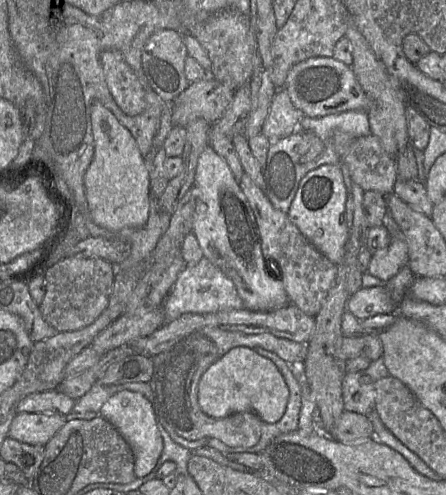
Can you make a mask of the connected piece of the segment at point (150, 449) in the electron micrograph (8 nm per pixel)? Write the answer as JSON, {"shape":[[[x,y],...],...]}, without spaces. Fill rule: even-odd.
{"shape":[[[123,390],[112,395],[101,407],[99,414],[109,421],[130,445],[134,453],[134,473],[137,478],[149,474],[163,450],[151,402],[139,392]]]}

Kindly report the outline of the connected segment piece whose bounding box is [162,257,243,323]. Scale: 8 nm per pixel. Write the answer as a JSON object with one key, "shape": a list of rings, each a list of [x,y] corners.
{"shape":[[[202,257],[194,266],[185,265],[163,301],[162,307],[165,323],[168,323],[185,313],[207,314],[222,310],[240,309],[243,306],[232,280],[206,257]]]}

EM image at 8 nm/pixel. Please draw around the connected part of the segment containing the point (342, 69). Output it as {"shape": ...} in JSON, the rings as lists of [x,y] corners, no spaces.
{"shape":[[[312,57],[295,64],[288,72],[284,88],[293,105],[304,116],[312,118],[350,110],[366,112],[370,106],[370,100],[352,68],[333,57]]]}

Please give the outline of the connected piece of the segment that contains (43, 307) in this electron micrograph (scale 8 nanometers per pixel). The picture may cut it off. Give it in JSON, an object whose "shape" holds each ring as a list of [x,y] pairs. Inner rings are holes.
{"shape":[[[66,257],[44,273],[45,295],[39,305],[43,319],[57,332],[72,332],[92,324],[108,305],[113,290],[113,265],[101,258]]]}

